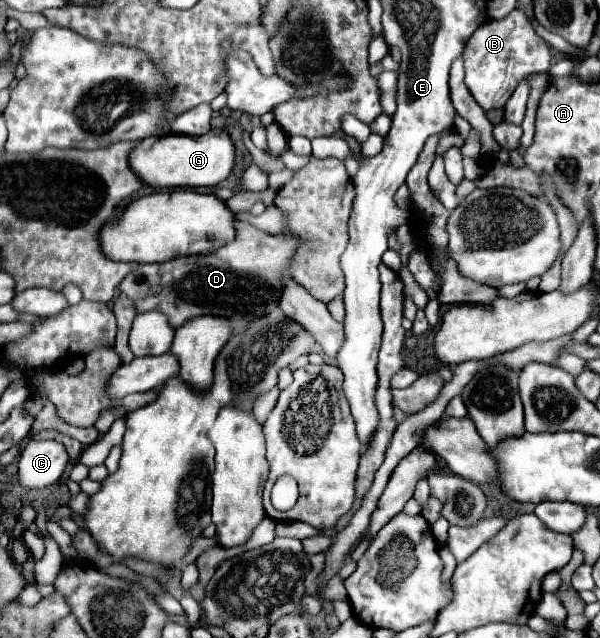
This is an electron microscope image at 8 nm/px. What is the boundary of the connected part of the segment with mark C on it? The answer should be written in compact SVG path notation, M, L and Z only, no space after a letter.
M31 440L21 452L17 482L27 490L41 490L61 478L67 462L69 456L63 444L53 440Z

